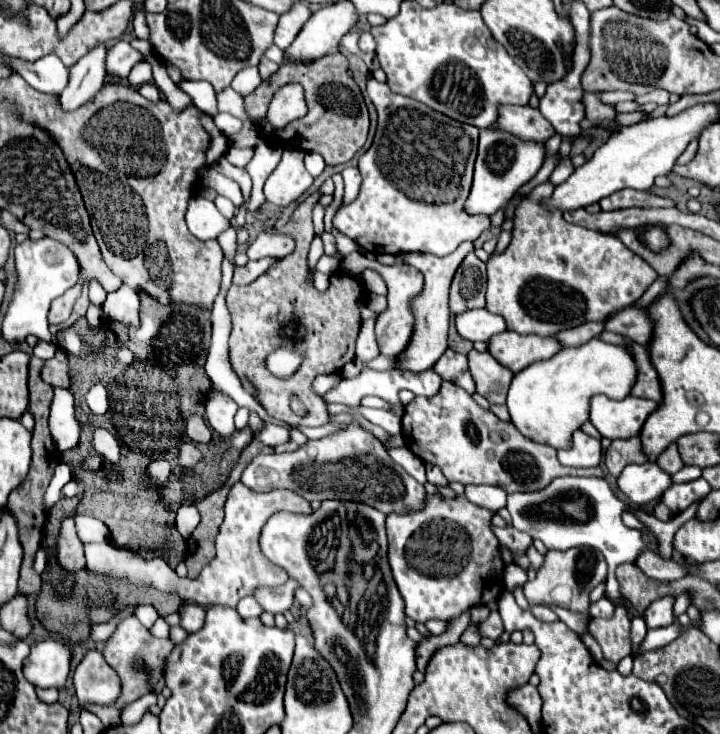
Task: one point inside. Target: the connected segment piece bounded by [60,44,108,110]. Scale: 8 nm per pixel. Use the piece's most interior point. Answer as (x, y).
(87, 76)

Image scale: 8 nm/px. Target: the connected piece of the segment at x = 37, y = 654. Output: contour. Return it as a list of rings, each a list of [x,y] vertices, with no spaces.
[[[48,638],[32,646],[30,656],[24,660],[24,676],[40,688],[62,688],[70,672],[70,662],[70,642]]]

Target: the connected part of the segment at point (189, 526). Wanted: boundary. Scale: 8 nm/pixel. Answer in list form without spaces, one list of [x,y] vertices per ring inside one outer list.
[[[180,506],[176,516],[176,528],[184,538],[190,538],[194,528],[200,524],[200,512],[196,506]]]

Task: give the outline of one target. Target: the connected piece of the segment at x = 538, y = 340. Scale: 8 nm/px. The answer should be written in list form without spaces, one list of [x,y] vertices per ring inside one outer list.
[[[506,330],[490,340],[490,354],[514,374],[538,360],[552,358],[560,348],[562,346],[554,336],[518,334],[512,330]]]

